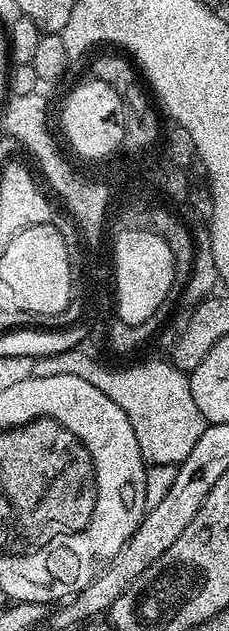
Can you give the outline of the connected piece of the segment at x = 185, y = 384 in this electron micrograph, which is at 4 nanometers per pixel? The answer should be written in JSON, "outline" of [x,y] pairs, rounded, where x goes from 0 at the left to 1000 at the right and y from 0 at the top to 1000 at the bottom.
{"outline":[[[341,550],[328,553],[258,558],[223,564],[197,564],[205,571],[205,586],[197,596],[328,596],[362,604],[389,604],[415,616],[437,616],[485,635],[515,642],[550,659],[563,661],[568,672],[594,688],[603,712],[633,734],[664,737],[777,737],[838,716],[843,707],[860,702],[878,686],[904,675],[895,664],[878,661],[873,650],[843,637],[830,599],[760,577],[734,571],[642,572],[563,582],[520,585],[463,585],[424,572],[376,552]]]}

